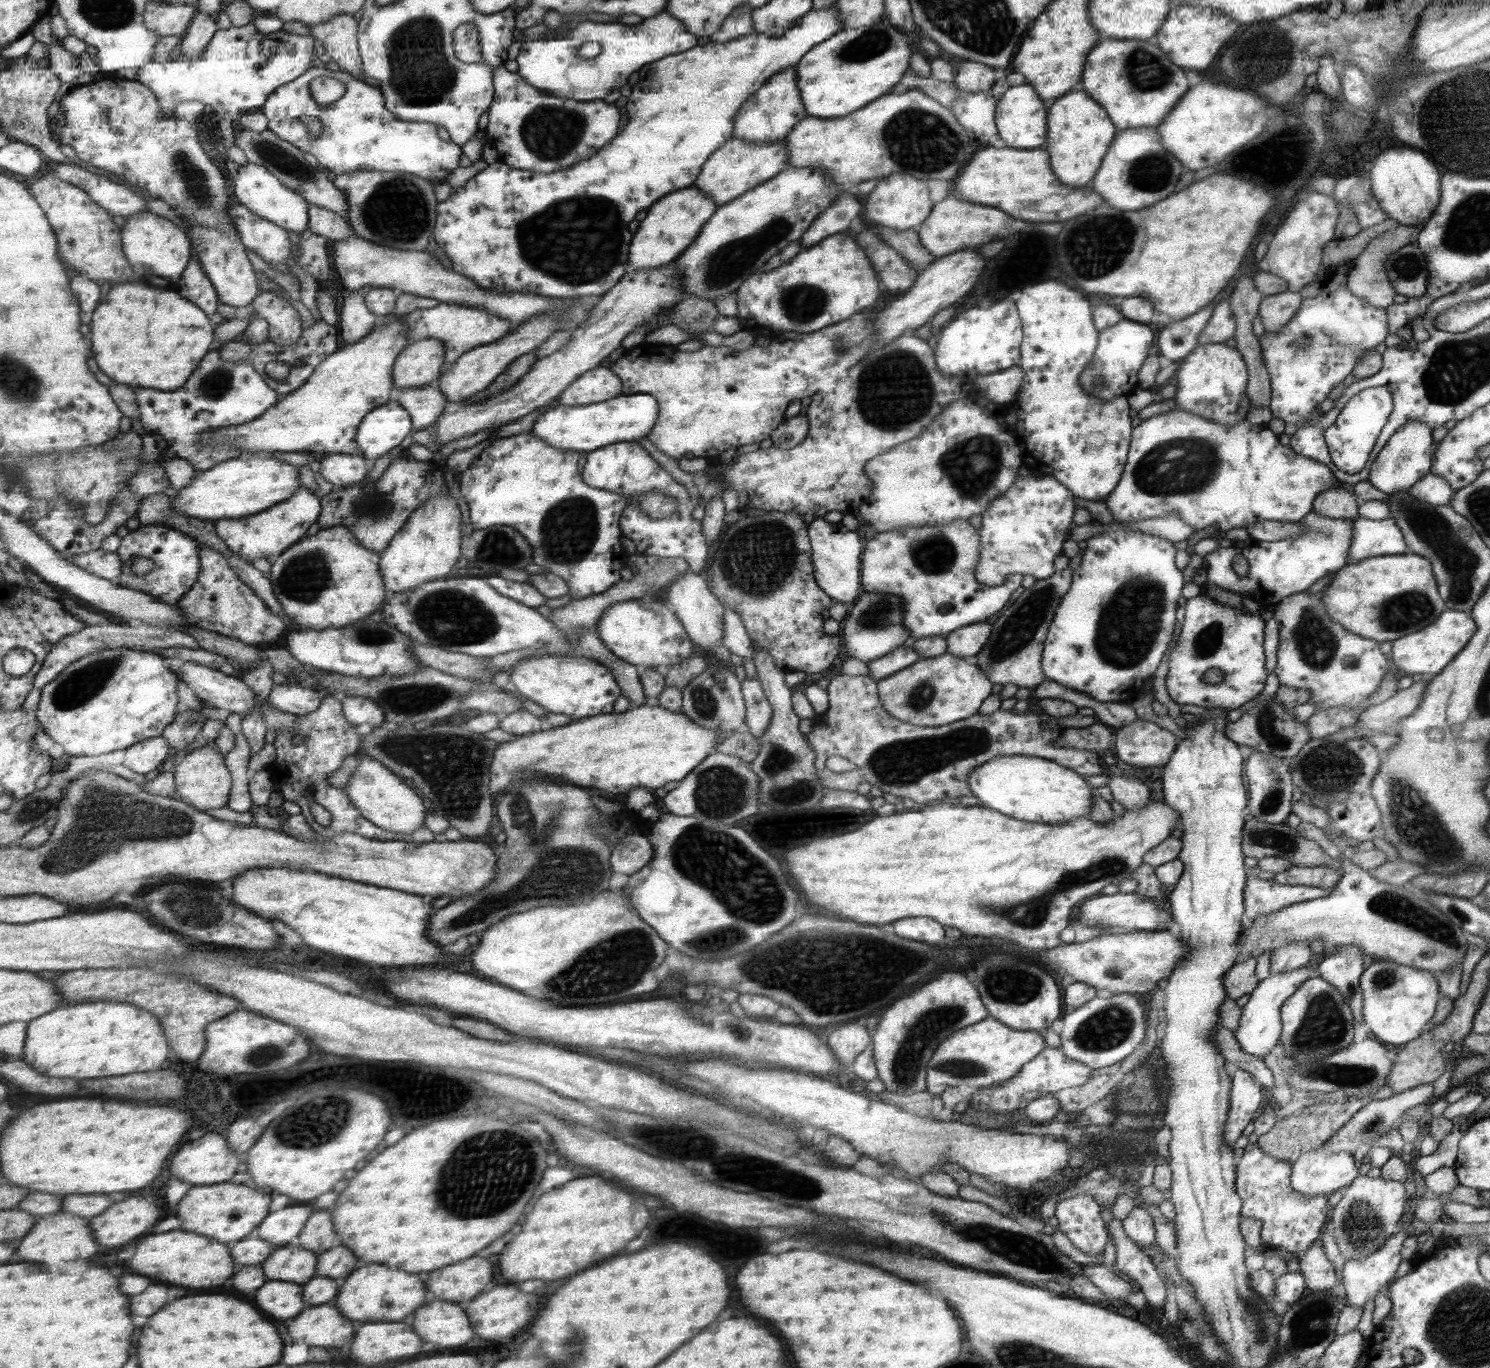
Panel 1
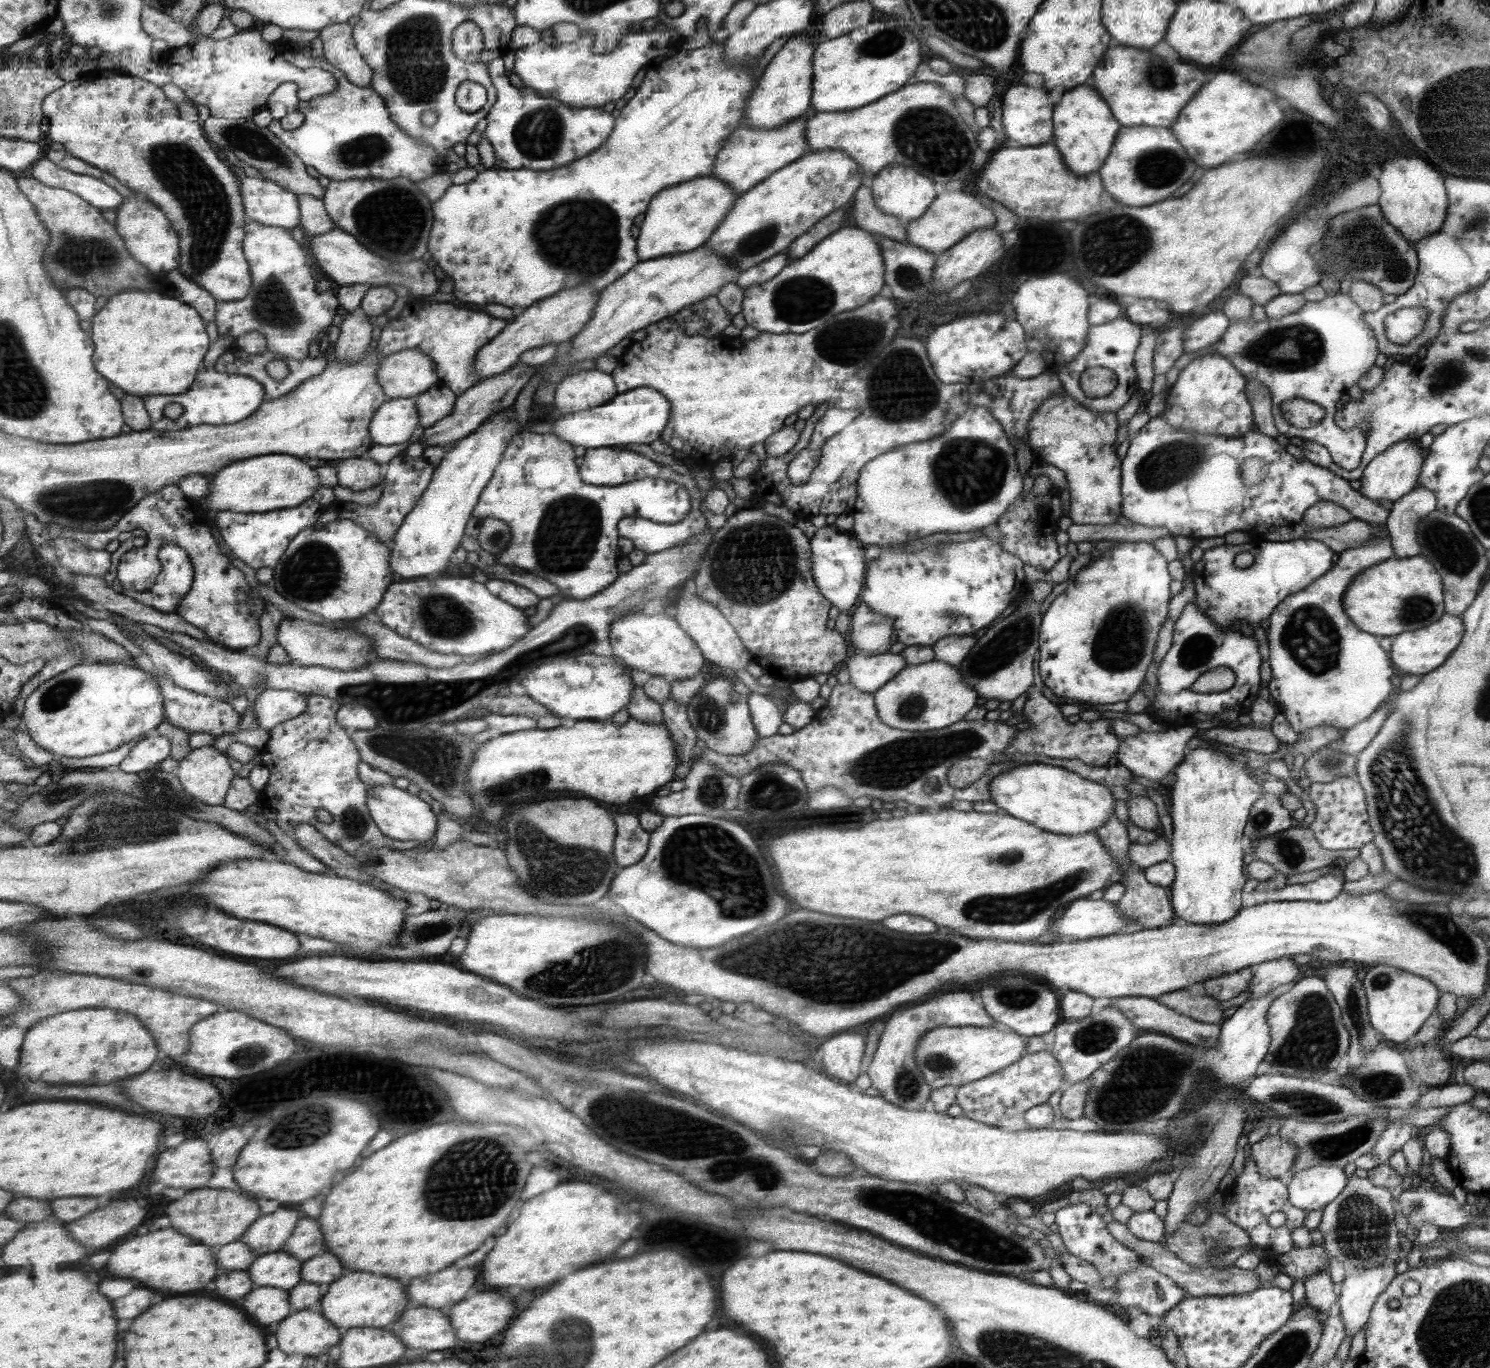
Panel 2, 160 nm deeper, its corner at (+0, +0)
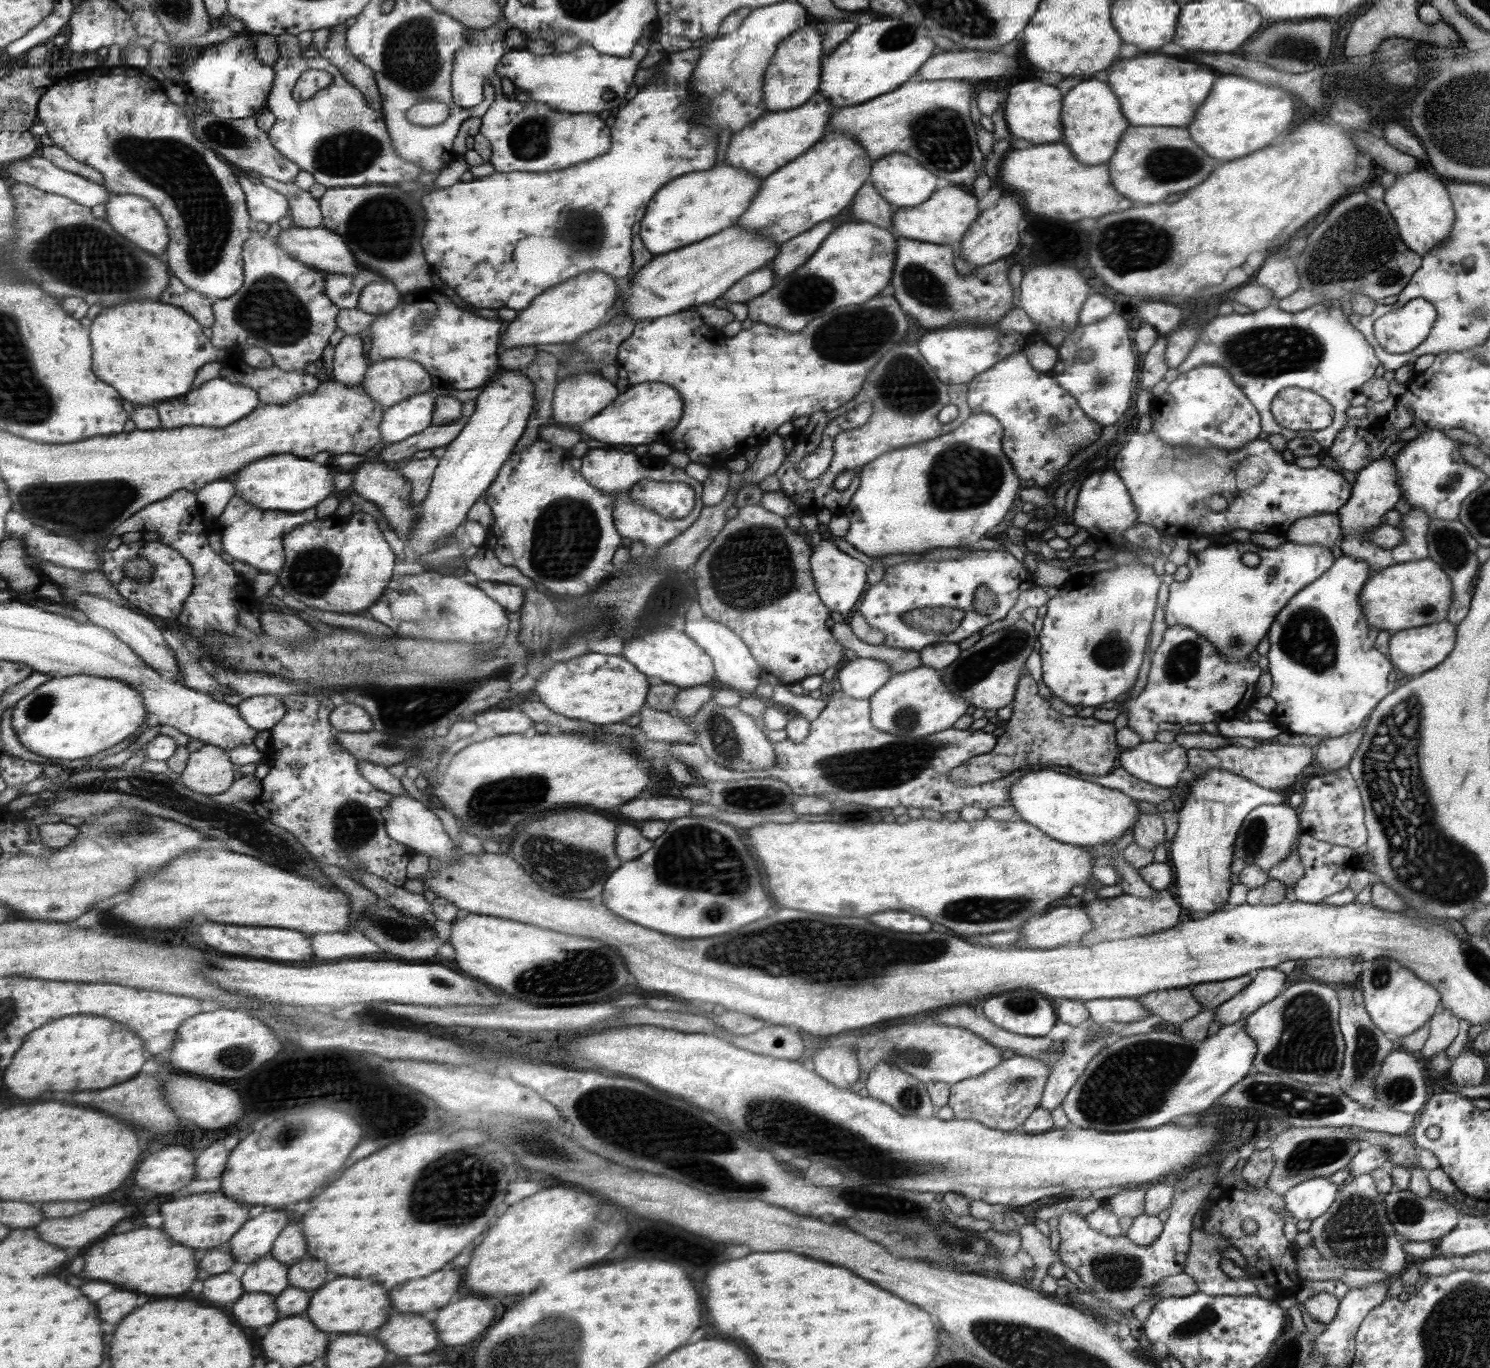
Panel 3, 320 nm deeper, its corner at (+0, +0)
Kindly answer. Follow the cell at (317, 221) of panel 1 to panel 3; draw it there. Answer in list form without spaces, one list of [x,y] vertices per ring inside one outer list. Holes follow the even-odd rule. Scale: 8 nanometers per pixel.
[[[259,175],[258,179],[264,186],[268,186],[284,194],[291,203],[293,224],[297,227],[317,228],[324,224],[324,215],[319,199],[313,198],[309,191],[305,191],[295,182],[281,182],[274,178]]]

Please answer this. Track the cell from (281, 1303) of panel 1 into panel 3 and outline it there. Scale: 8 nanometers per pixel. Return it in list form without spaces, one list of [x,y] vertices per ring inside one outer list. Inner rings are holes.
[[[245,1292],[233,1306],[233,1316],[243,1326],[251,1326],[251,1328],[270,1327],[279,1318],[276,1296],[264,1292]]]

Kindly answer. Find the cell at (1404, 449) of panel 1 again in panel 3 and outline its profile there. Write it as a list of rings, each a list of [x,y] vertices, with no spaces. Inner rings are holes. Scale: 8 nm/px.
[[[1381,457],[1371,460],[1368,465],[1356,473],[1354,482],[1351,483],[1351,496],[1348,501],[1336,510],[1339,515],[1340,526],[1343,530],[1342,536],[1337,544],[1345,556],[1360,558],[1368,563],[1368,579],[1377,572],[1393,564],[1392,553],[1384,547],[1377,546],[1371,542],[1368,536],[1369,531],[1379,527],[1385,513],[1393,509],[1393,505],[1399,502],[1400,487],[1396,485],[1395,463],[1389,457]]]

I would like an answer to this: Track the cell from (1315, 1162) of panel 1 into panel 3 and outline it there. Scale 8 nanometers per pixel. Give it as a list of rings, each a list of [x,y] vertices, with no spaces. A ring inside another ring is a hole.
[[[1328,1177],[1310,1178],[1284,1194],[1285,1211],[1294,1221],[1313,1221],[1329,1209],[1337,1192],[1337,1186],[1330,1183]]]

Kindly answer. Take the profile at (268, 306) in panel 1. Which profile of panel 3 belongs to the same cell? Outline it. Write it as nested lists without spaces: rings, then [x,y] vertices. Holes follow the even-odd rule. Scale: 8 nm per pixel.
[[[275,223],[270,225],[266,233],[253,233],[244,245],[245,284],[231,298],[214,300],[215,325],[212,327],[213,344],[226,353],[230,348],[245,350],[248,346],[258,346],[271,353],[276,365],[283,370],[305,370],[311,362],[317,362],[323,358],[325,348],[329,346],[329,340],[333,332],[337,330],[337,318],[341,309],[329,296],[325,287],[323,271],[309,267],[297,260],[279,247],[276,236],[282,231],[281,226]],[[307,274],[307,288],[299,284],[299,278]]]

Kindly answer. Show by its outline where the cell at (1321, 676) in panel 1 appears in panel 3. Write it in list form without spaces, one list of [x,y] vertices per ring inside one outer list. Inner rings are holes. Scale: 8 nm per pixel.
[[[1342,554],[1327,572],[1301,589],[1276,614],[1276,620],[1266,634],[1269,642],[1266,657],[1271,677],[1268,696],[1274,700],[1270,721],[1279,731],[1317,736],[1322,740],[1341,737],[1361,728],[1375,704],[1395,688],[1395,684],[1387,680],[1387,674],[1391,672],[1390,660],[1373,648],[1379,629],[1369,628],[1360,607],[1360,592],[1367,580],[1368,563]]]

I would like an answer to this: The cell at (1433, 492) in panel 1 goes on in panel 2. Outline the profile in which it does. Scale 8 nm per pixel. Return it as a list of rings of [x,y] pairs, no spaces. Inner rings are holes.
[[[1421,486],[1393,502],[1384,522],[1396,558],[1411,558],[1420,554],[1416,541],[1417,525],[1424,516],[1436,510],[1436,497],[1432,490]]]

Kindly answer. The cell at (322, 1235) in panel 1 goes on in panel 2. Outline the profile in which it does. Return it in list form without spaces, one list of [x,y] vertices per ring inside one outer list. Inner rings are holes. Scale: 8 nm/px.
[[[303,1216],[294,1231],[292,1237],[285,1244],[284,1251],[292,1254],[295,1258],[309,1260],[317,1252],[321,1252],[321,1248],[325,1246],[319,1222],[311,1220],[311,1217]]]

